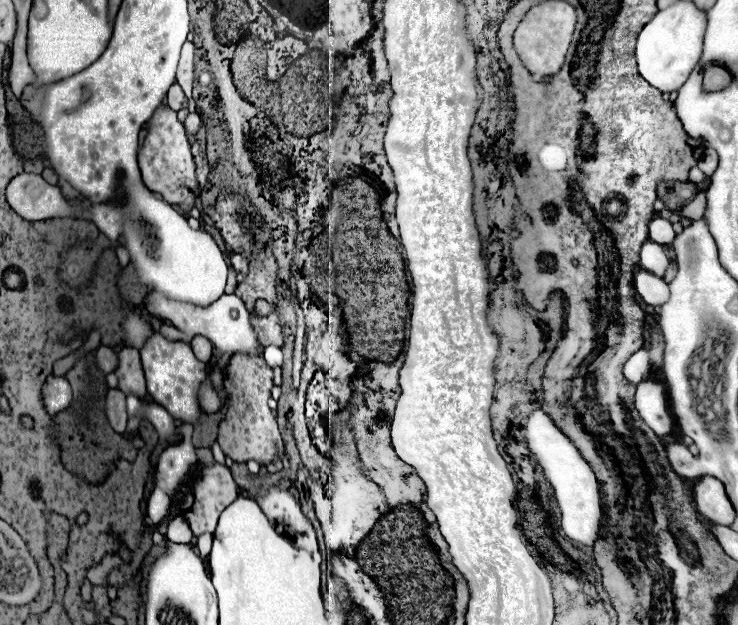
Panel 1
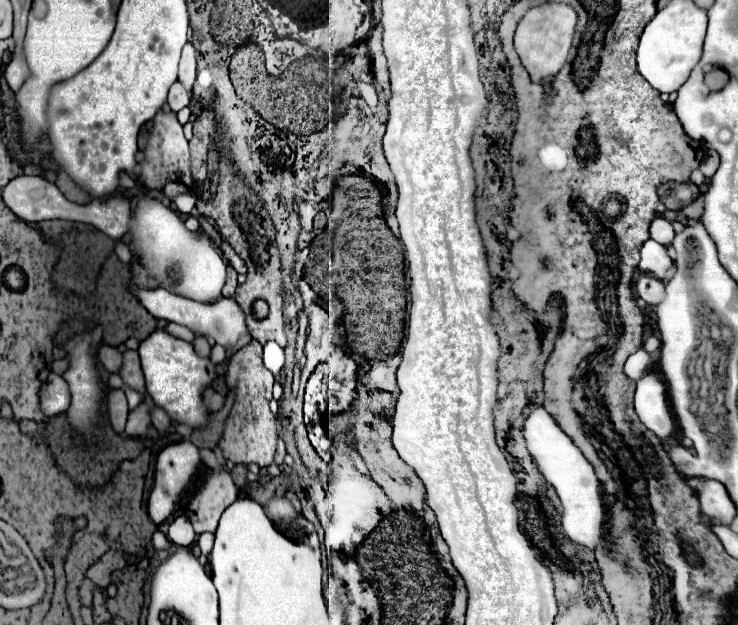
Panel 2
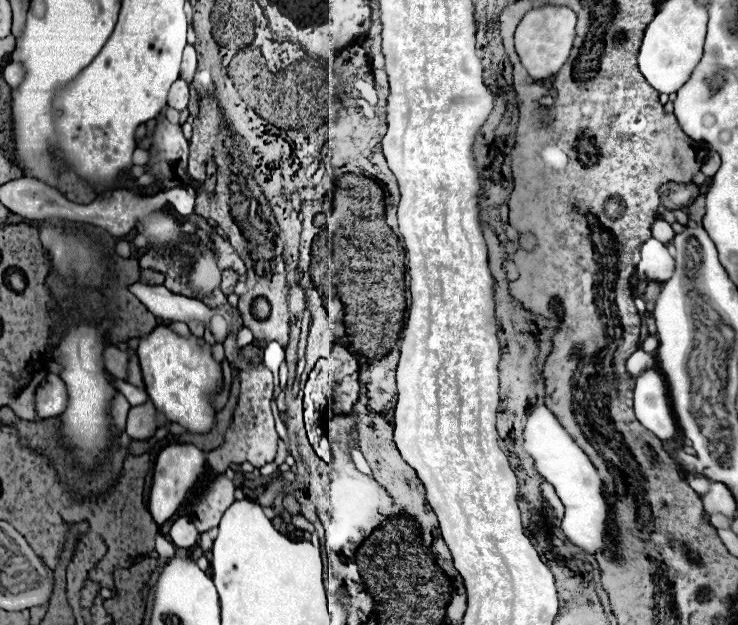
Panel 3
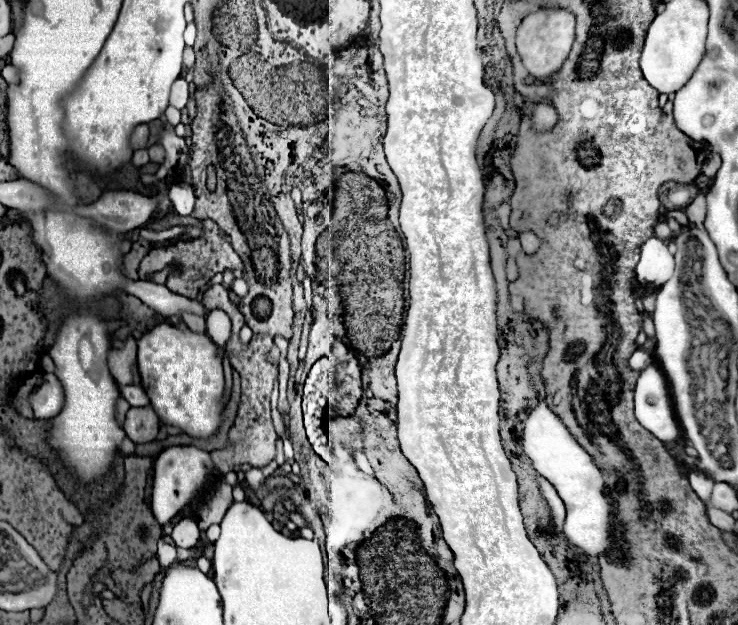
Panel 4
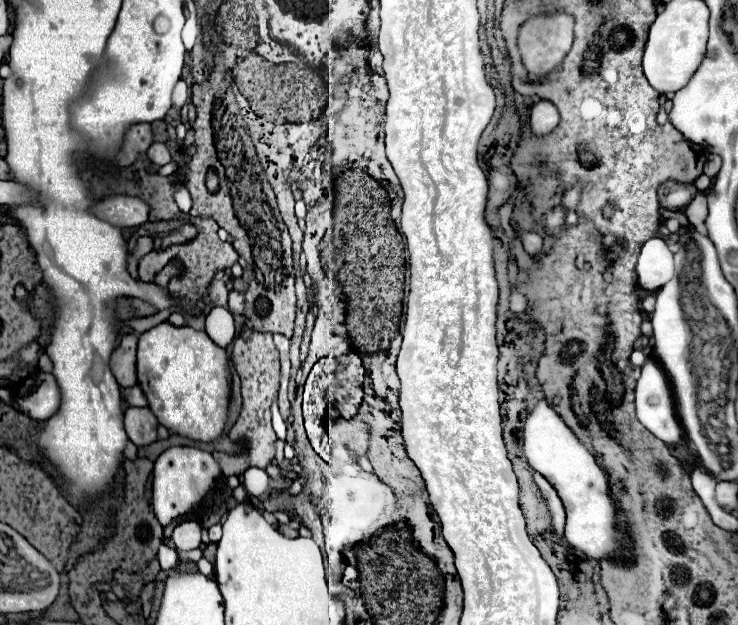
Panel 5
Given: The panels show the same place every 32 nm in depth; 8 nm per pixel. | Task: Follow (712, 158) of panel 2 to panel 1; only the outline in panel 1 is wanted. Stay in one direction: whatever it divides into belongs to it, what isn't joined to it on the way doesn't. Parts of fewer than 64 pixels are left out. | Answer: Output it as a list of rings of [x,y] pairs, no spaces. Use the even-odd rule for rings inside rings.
[[[707,148],[704,151],[702,159],[698,162],[698,168],[700,168],[706,176],[710,176],[710,174],[716,170],[718,161],[717,152],[712,148]]]

